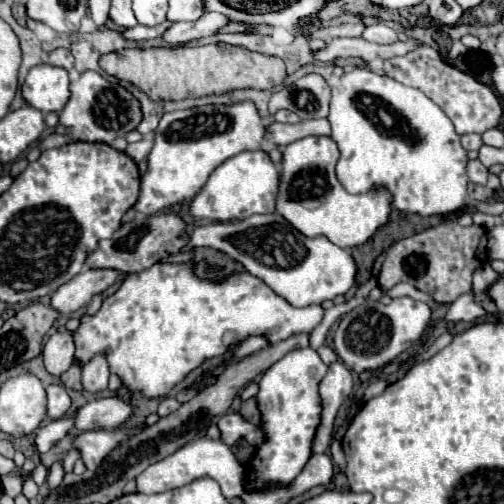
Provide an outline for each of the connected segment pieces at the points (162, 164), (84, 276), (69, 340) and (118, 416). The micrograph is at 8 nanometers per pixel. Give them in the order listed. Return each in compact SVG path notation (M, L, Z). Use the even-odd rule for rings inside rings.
M251 102L233 106L199 106L163 114L155 128L153 148L147 156L147 172L141 176L141 194L135 210L143 214L157 214L165 208L191 200L209 180L211 172L227 158L245 152L261 150L265 126Z
M89 268L85 272L79 272L67 284L55 290L49 306L61 314L77 312L79 308L89 304L91 296L105 292L115 282L117 276L119 272L115 270L91 270Z
M55 332L43 346L43 362L47 372L53 376L61 376L63 372L67 372L73 364L73 352L73 336L69 332Z
M117 396L99 398L93 402L87 402L77 410L75 428L79 432L89 432L99 428L113 430L113 428L119 428L131 416L131 410L133 408Z

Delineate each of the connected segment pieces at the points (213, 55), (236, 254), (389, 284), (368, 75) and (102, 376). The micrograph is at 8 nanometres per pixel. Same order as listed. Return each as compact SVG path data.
M209 44L209 46L179 46L179 48L127 48L113 54L103 54L101 68L119 80L131 82L145 92L151 100L183 100L211 94L225 94L237 88L271 90L279 86L287 72L283 60L275 56L263 56L259 52L247 52L239 46Z
M277 212L249 216L239 222L211 222L207 226L197 226L191 234L191 244L225 252L295 308L323 304L339 294L347 294L355 284L357 266L347 250L335 246L325 236L303 236Z
M443 222L435 228L427 228L415 236L395 242L385 256L379 272L379 288L387 292L399 282L409 282L415 288L427 292L435 302L451 304L461 294L471 292L473 272L487 262L487 232L481 226L459 226L457 222Z
M351 70L351 72L345 72L341 78L339 78L339 84L333 88L333 96L331 96L331 110L329 110L329 116L327 120L331 122L331 138L335 140L335 144L339 146L339 162L337 162L337 180L341 182L341 186L351 192L351 194L361 194L361 192L369 192L373 190L373 186L385 186L385 190L389 190L391 194L391 206L397 210L397 212L403 212L403 214L419 214L419 216L433 216L433 214L451 214L451 212L457 212L465 206L467 202L467 184L469 184L469 178L467 178L467 150L459 144L459 134L455 132L451 120L445 116L445 112L433 102L429 100L421 90L417 88L409 88L405 84L399 84L387 76L381 76L381 74L375 74L375 72L369 72L369 70Z
M95 356L91 362L83 366L83 390L87 392L103 392L109 382L109 366L103 356Z

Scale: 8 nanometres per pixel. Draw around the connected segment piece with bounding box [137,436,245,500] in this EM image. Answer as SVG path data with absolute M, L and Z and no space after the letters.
M199 436L195 440L191 440L191 444L185 444L183 448L179 448L179 452L163 458L157 464L151 464L151 468L143 470L137 476L137 490L141 494L157 494L157 492L167 492L179 486L185 486L197 478L213 478L219 486L221 492L227 500L231 498L239 498L245 492L245 484L243 484L243 466L235 460L231 448L227 444L223 444L221 440L211 440L207 436Z

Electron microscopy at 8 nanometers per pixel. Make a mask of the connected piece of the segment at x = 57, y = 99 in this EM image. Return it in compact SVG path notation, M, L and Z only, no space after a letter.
M49 64L31 68L31 72L27 74L27 78L21 86L21 94L31 108L35 108L43 114L47 114L47 112L59 114L69 100L67 70L55 68Z

